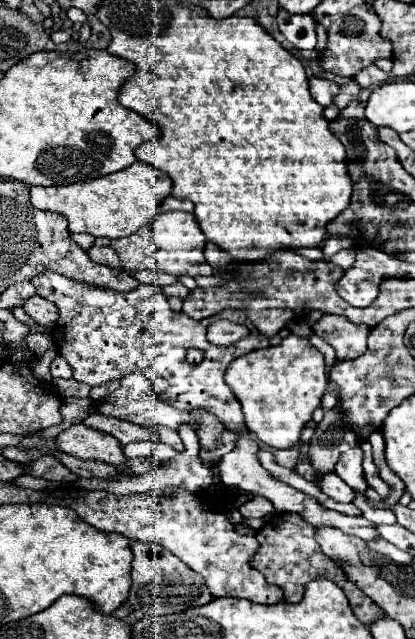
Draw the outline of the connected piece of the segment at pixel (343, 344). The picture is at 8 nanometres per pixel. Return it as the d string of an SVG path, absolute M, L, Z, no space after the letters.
M323 314L313 326L315 334L331 344L337 352L337 360L359 358L367 350L369 326L359 326L343 316Z

